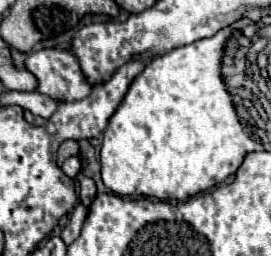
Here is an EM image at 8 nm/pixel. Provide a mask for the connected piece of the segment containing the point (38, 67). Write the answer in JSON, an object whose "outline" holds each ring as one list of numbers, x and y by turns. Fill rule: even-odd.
{"outline":[[42,49,30,53,26,69,38,77,38,91,56,101,80,101,90,95,92,83,86,81,78,57,68,49]]}

